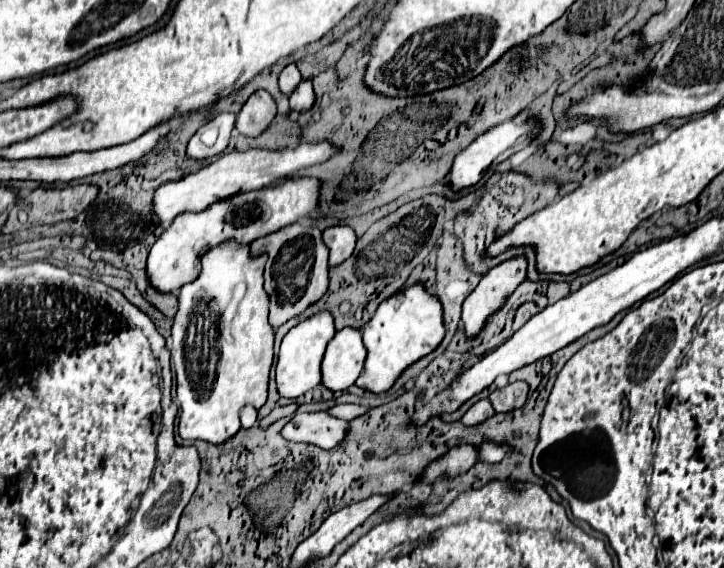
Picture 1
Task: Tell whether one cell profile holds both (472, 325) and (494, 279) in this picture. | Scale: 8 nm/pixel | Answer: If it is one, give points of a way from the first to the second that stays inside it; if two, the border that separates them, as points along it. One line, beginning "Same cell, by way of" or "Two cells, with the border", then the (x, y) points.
Same cell, by way of (482, 298)

